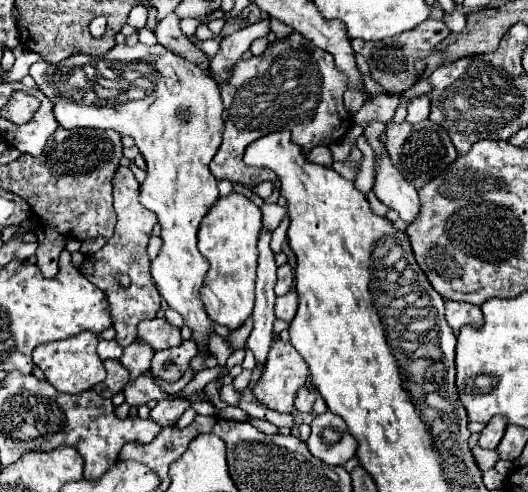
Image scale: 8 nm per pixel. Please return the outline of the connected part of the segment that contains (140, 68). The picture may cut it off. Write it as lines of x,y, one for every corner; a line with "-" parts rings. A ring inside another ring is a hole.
117,44
113,50
149,50
149,58
143,58
139,52
137,62
111,62
119,70
137,66
137,76
143,76
143,90
127,88
127,100
121,100
117,96
119,92
101,88
99,84
87,88
87,82
79,82
83,80
83,72
79,72
81,78
71,80
71,68
65,66
65,60
59,64
37,62
31,66
29,74
37,88
53,102
53,116
61,128
115,130
121,136
131,136
135,140
135,146
147,164
147,178
139,188
139,202
157,214
161,226
159,238
163,240
159,256
151,262
153,282
169,308
183,316
199,346
207,346
207,334
213,328
213,322
199,298
199,288
203,286
209,262
197,250
197,228
219,198
217,180
209,170
209,162
221,144
223,130
219,88
205,70
175,56
161,44
-
99,108
103,116
99,116

